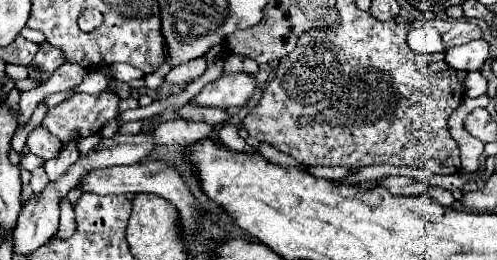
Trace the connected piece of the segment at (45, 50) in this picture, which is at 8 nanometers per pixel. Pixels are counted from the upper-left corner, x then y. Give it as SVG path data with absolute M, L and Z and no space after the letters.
M41 43L41 47L39 47L39 51L37 51L37 55L35 55L35 61L27 67L27 69L29 69L29 77L31 77L31 79L39 79L41 75L51 77L51 73L53 73L61 63L65 63L63 55L61 55L55 47L51 47L49 43Z

